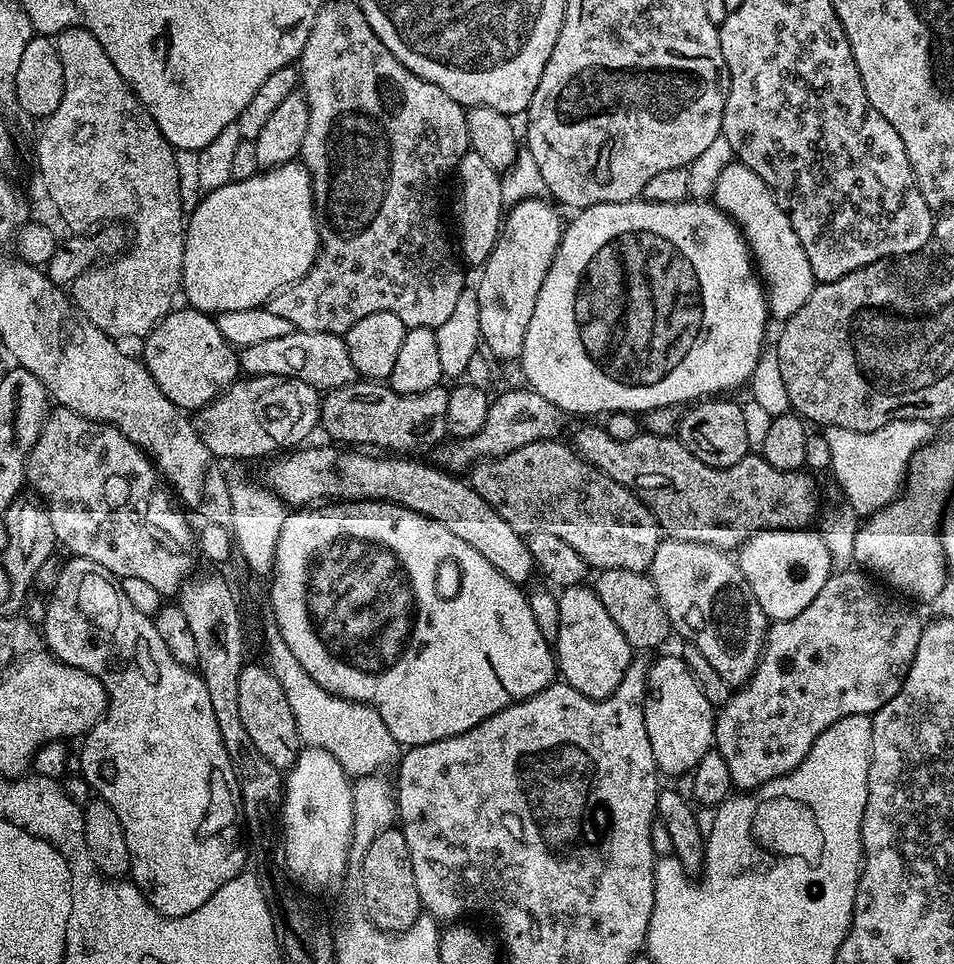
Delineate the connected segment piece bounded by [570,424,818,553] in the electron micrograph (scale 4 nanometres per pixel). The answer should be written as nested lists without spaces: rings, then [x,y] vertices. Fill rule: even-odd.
[[[592,424],[578,429],[570,439],[570,444],[586,462],[614,478],[614,482],[632,489],[640,501],[656,515],[661,533],[674,540],[702,542],[706,546],[731,553],[756,532],[768,529],[807,529],[812,524],[811,520],[815,521],[818,516],[816,484],[812,481],[815,479],[804,470],[778,470],[770,466],[770,462],[766,462],[760,454],[744,456],[742,462],[729,468],[711,468],[706,462],[694,458],[694,454],[690,454],[690,450],[686,450],[678,438],[641,434],[638,438],[630,438],[630,442],[614,442],[614,438],[610,438],[602,426],[596,425],[595,428]]]

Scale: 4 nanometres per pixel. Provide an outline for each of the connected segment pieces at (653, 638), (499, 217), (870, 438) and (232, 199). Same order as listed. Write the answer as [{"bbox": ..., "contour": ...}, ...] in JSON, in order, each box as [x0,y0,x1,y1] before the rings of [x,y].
[{"bbox":[594,569,673,650],"contour":[[[603,569],[600,576],[594,581],[594,587],[598,598],[602,598],[602,606],[606,606],[610,618],[622,630],[622,634],[628,639],[628,644],[633,650],[640,648],[659,649],[666,642],[666,638],[673,631],[673,626],[668,621],[668,615],[660,595],[656,589],[656,582],[651,575],[634,570],[610,570]]]},{"bbox":[454,150,506,266],"contour":[[[471,150],[460,159],[460,165],[454,173],[454,180],[460,183],[460,193],[456,196],[456,232],[460,235],[458,252],[465,261],[468,259],[475,266],[483,266],[488,261],[496,239],[500,236],[502,221],[506,215],[501,179],[501,173],[490,166],[490,162]]]},{"bbox":[822,420,926,518],"contour":[[[895,420],[869,432],[823,429],[822,434],[830,445],[832,455],[831,475],[836,475],[848,499],[844,499],[847,507],[852,508],[857,517],[867,518],[873,512],[881,512],[900,495],[908,479],[908,464],[912,461],[912,455],[926,442],[924,428],[926,424],[923,420]]]},{"bbox":[182,162,320,314],"contour":[[[293,162],[283,164],[277,168],[260,170],[255,173],[257,176],[248,176],[245,180],[240,178],[233,179],[231,184],[222,186],[218,190],[207,193],[201,199],[200,205],[187,217],[186,227],[184,230],[184,261],[182,262],[182,296],[191,307],[196,308],[199,312],[209,314],[219,314],[229,312],[230,310],[250,310],[267,305],[276,293],[284,288],[289,288],[294,282],[298,282],[314,266],[316,256],[320,253],[320,224],[316,214],[316,203],[312,197],[312,175],[308,173],[303,163]]]}]

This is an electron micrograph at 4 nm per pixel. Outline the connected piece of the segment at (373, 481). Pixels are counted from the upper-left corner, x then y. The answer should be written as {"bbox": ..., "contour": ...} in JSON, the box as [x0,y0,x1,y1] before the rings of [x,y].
{"bbox":[268,446,534,586],"contour":[[[304,446],[299,450],[289,451],[287,455],[280,458],[285,458],[285,460],[278,461],[268,472],[269,478],[272,479],[271,487],[285,505],[316,506],[321,502],[385,500],[388,504],[406,506],[426,518],[434,518],[434,522],[442,522],[442,526],[446,526],[446,530],[450,530],[450,534],[454,534],[456,537],[462,538],[462,542],[474,546],[474,550],[478,550],[478,554],[482,554],[482,558],[486,558],[486,562],[490,562],[490,566],[494,566],[494,570],[498,570],[510,582],[524,586],[527,585],[526,582],[531,578],[532,572],[534,576],[534,565],[527,539],[520,536],[518,530],[514,530],[514,526],[510,526],[510,522],[506,522],[506,518],[502,518],[502,514],[498,514],[494,510],[494,506],[490,506],[490,502],[486,502],[486,498],[482,498],[482,494],[478,494],[478,490],[474,490],[467,479],[461,478],[443,467],[435,468],[432,464],[423,464],[422,461],[416,460],[420,458],[397,458],[392,454],[367,456],[364,453],[367,451],[345,450],[340,446],[328,446],[332,448],[308,447]]]}

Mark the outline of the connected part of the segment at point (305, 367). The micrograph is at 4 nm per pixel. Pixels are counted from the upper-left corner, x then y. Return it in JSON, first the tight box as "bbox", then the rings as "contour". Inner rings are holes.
{"bbox":[239,332,358,390],"contour":[[[298,332],[286,334],[286,338],[274,338],[255,346],[239,349],[241,373],[248,376],[289,376],[306,382],[317,390],[341,388],[353,383],[358,373],[350,362],[350,350],[346,350],[343,335],[335,332]]]}

